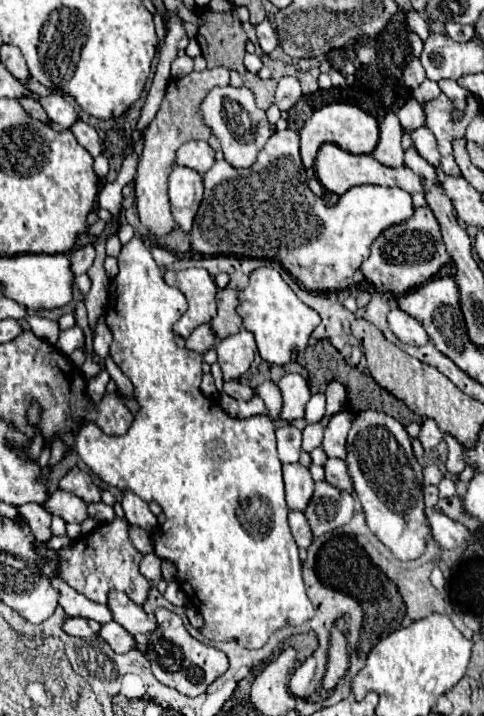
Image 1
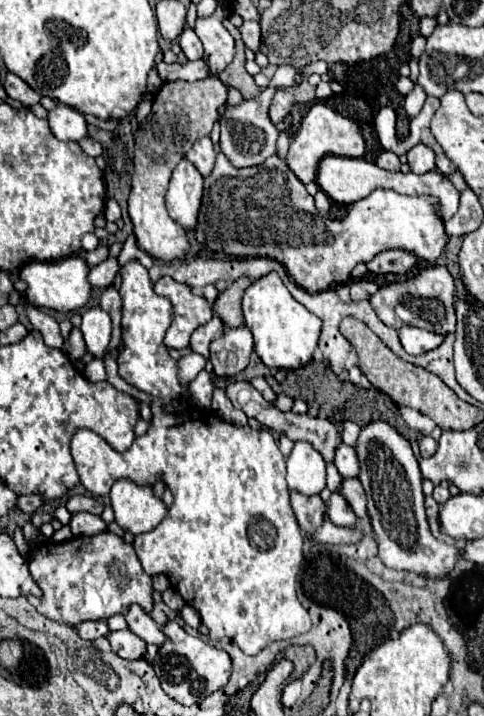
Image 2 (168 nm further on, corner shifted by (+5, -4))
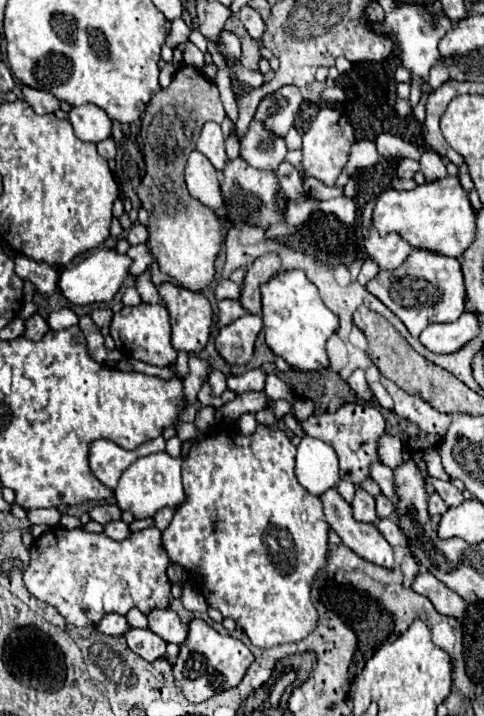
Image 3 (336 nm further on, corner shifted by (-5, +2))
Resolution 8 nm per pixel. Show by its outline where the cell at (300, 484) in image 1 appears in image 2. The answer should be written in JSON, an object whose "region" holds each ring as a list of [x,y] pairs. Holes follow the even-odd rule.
{"region":[[[290,492],[290,500],[300,528],[306,534],[316,532],[326,518],[326,502],[320,496],[304,496],[298,492]]]}

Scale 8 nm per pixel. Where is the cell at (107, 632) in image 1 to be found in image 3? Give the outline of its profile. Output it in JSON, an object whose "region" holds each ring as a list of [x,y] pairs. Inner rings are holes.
{"region":[[[130,628],[126,634],[124,634],[128,646],[132,652],[136,652],[138,656],[142,656],[144,660],[152,662],[152,660],[158,660],[164,656],[166,652],[166,642],[156,636],[152,630],[144,630],[144,628]]]}

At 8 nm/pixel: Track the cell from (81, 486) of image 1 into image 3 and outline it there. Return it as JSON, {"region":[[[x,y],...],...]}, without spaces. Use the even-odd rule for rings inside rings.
{"region":[[[96,504],[96,506],[90,506],[88,514],[90,514],[92,520],[96,520],[100,524],[106,524],[108,520],[118,520],[122,510],[116,504]]]}

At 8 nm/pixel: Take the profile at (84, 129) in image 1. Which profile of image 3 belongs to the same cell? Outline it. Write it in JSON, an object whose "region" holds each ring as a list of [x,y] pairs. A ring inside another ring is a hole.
{"region":[[[112,138],[102,140],[102,142],[98,142],[96,146],[98,146],[98,152],[100,152],[100,156],[102,156],[102,158],[110,160],[110,158],[114,158],[114,156],[116,156],[116,146],[114,146],[114,140],[112,140]]]}

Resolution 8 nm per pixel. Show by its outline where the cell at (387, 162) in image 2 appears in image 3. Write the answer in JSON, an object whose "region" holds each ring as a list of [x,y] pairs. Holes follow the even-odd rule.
{"region":[[[402,158],[402,162],[400,162],[400,166],[398,166],[396,174],[398,174],[400,178],[412,178],[412,176],[416,174],[416,170],[418,170],[418,168],[420,168],[420,164],[418,164],[416,160]]]}

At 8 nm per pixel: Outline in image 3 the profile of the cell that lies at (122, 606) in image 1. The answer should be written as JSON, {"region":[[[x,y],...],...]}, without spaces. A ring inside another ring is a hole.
{"region":[[[154,608],[148,614],[148,628],[154,634],[158,634],[162,640],[174,642],[174,644],[182,644],[186,640],[186,634],[188,634],[188,628],[180,622],[176,612],[172,612],[172,610]]]}

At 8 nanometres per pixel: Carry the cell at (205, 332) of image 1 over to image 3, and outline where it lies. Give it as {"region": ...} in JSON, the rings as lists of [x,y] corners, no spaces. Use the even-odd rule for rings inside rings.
{"region":[[[220,300],[218,302],[218,328],[232,324],[234,320],[242,318],[246,312],[238,300]]]}

